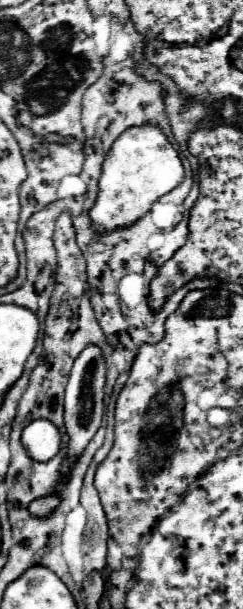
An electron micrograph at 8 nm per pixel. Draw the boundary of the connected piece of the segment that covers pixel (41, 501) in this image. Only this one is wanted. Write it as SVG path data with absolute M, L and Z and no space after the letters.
M46 496L46 498L38 498L30 504L30 512L34 516L48 516L54 508L58 506L58 498L56 496Z

